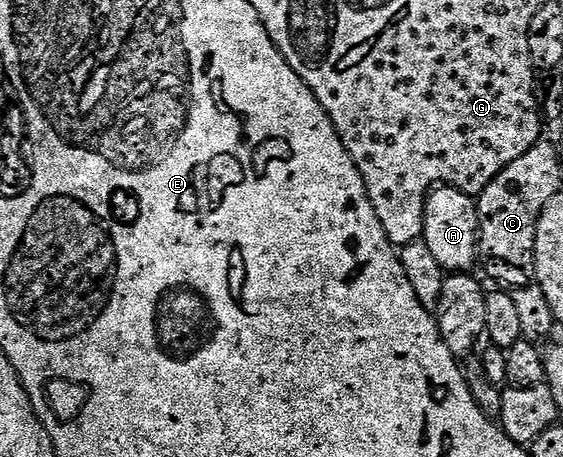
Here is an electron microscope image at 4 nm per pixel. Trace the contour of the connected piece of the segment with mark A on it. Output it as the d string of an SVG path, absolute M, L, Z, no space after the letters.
M432 188L425 202L423 241L429 250L433 250L433 258L437 258L444 273L470 273L471 267L476 267L479 255L479 209L476 197L466 196L456 188Z

